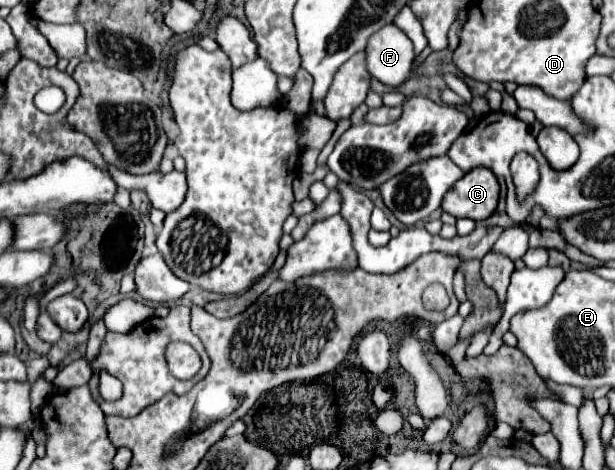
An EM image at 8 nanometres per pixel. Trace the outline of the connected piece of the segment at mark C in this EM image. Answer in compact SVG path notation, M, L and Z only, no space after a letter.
M478 166L466 172L452 190L444 196L442 210L456 218L472 218L484 220L488 218L496 206L500 196L500 184L492 170Z

